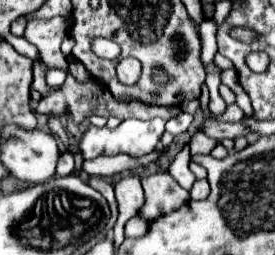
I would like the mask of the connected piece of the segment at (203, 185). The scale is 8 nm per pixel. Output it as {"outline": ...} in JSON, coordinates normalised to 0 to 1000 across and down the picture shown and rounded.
{"outline":[[[709,706],[695,737],[695,784],[745,784],[760,769],[760,714],[753,706]]]}

